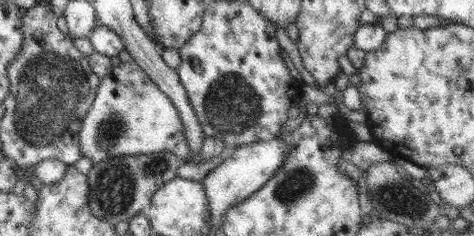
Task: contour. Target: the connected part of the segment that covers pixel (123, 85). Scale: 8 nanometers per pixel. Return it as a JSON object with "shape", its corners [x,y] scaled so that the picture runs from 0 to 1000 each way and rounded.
{"shape":[[[283,258],[255,263],[211,331],[188,475],[173,504],[165,602],[175,665],[203,695],[253,657],[314,657],[359,640],[378,674],[399,674],[397,610],[382,492],[327,347]]]}

